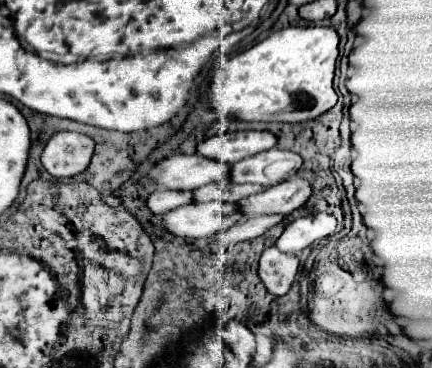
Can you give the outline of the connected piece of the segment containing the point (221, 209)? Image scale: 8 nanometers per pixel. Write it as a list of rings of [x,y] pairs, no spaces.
[[[189,203],[175,211],[163,215],[165,229],[179,237],[193,237],[193,239],[209,239],[215,237],[219,231],[225,231],[239,223],[243,211],[239,205],[233,203]]]

